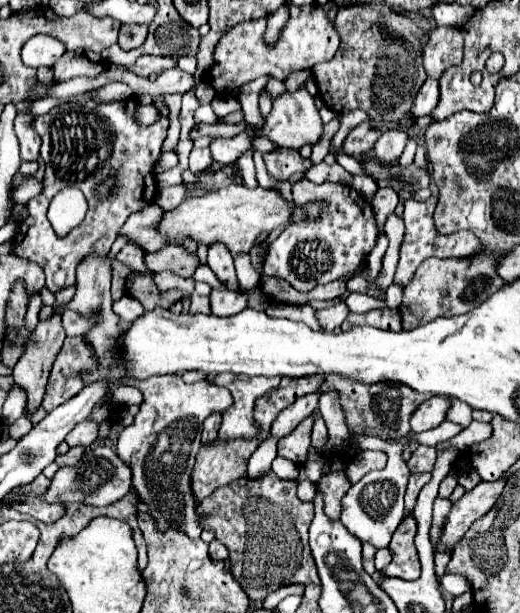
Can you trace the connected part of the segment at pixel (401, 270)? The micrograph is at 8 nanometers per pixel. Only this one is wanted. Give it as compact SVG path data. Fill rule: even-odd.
M430 196L424 202L416 202L416 200L406 200L404 204L404 224L406 224L406 232L404 232L404 240L400 246L400 262L396 268L396 276L394 276L394 284L410 284L416 268L420 266L422 260L436 256L436 258L472 258L476 254L480 254L484 250L484 246L480 244L480 240L470 232L470 230L460 230L448 236L440 236L434 228L434 218L432 218L432 210L436 208L438 198Z

